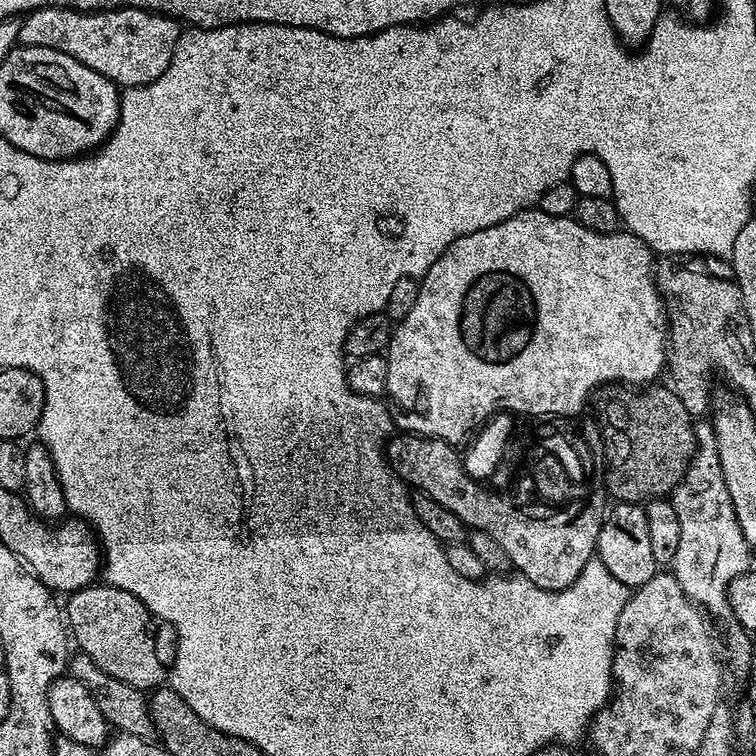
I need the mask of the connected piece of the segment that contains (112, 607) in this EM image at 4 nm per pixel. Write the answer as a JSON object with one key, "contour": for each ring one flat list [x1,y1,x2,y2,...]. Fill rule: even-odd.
{"contour":[[93,582,87,588,71,593,67,600,66,624,70,629,71,639,75,647,85,652,94,666,98,666,98,670,110,674,110,678,118,678,118,682,126,682,141,690,155,690,165,683,166,664,165,661,164,664,160,661,160,656,156,653,156,632,152,629,154,617,137,596,107,582]]}

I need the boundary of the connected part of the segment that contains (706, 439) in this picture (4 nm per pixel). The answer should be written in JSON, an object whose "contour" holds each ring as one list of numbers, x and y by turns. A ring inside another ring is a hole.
{"contour":[[700,418,694,424,696,430,696,453,688,463,684,476,676,483,670,493,674,510,678,513,678,523,682,529,678,545,678,554,674,554,670,571,678,578,678,586,699,606,713,621,732,620,732,611,728,605,728,587,738,574,749,571,748,552,750,546,742,534,742,526,734,514,734,502,730,498,730,490,726,490,726,478,722,474,722,458,718,458,718,442,707,419]]}

